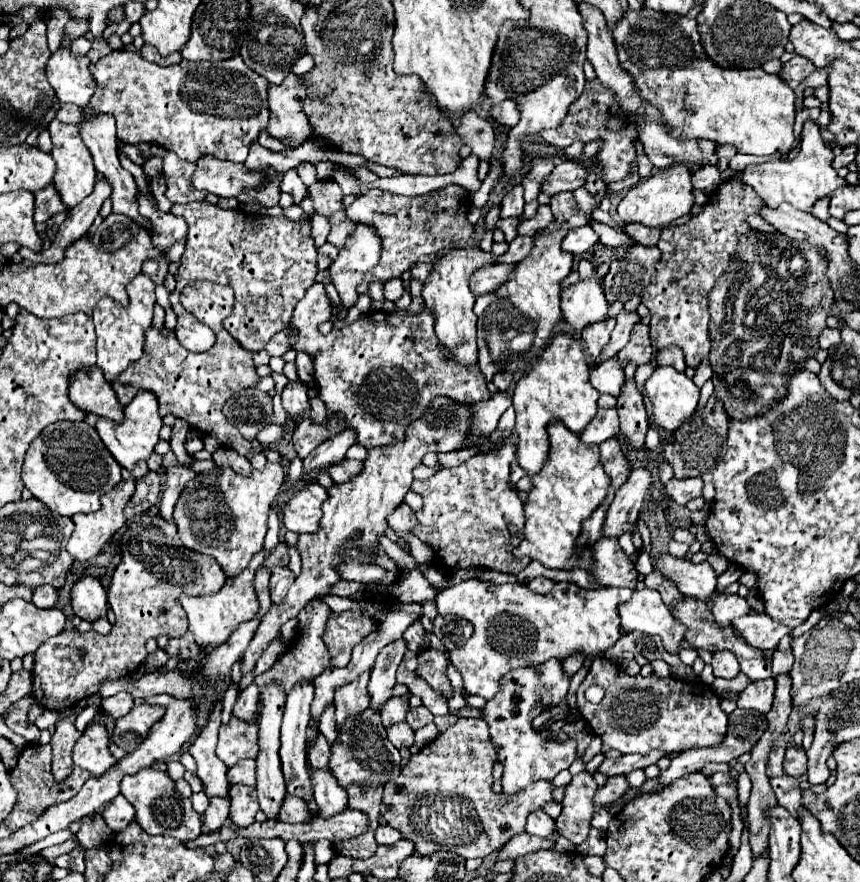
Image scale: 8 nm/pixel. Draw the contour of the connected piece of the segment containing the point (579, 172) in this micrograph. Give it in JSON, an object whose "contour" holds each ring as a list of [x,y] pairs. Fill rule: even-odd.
{"contour":[[[562,161],[552,169],[550,177],[542,181],[540,191],[546,195],[560,193],[560,191],[574,191],[576,187],[586,183],[586,173],[588,167],[582,161]]]}

